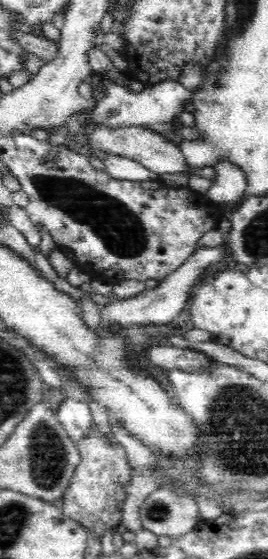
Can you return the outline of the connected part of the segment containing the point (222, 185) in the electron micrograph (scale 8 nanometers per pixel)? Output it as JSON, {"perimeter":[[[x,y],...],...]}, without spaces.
{"perimeter":[[[229,161],[216,163],[214,170],[216,170],[216,179],[206,192],[206,198],[215,206],[242,198],[248,187],[245,171],[236,163]]]}

